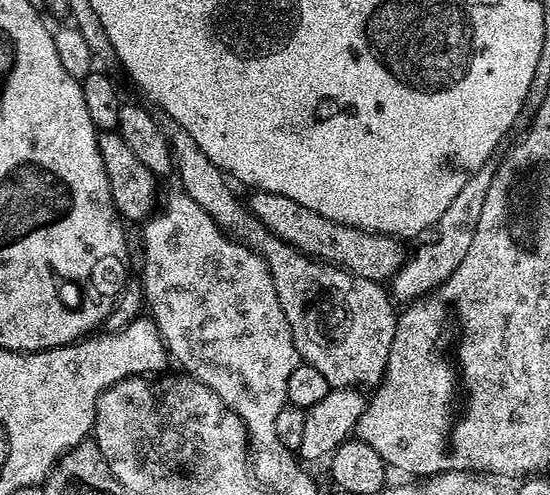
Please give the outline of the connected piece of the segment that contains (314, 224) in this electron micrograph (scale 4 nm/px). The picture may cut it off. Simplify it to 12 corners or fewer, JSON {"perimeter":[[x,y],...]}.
{"perimeter":[[286,195],[248,209],[299,253],[371,281],[404,266],[401,238],[334,223]]}

